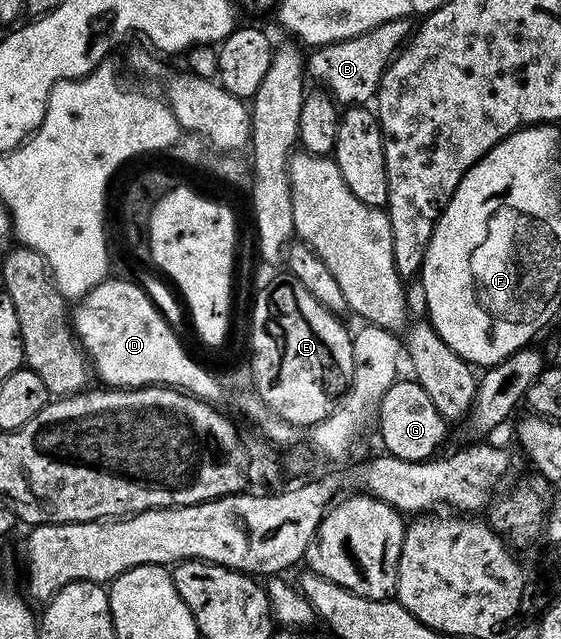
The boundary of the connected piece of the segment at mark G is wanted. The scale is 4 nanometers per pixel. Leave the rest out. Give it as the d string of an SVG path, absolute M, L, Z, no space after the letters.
M397 379L380 401L378 430L380 441L384 444L383 452L389 457L397 457L403 461L427 461L437 456L440 444L450 429L449 422L438 415L438 407L430 400L430 395L422 391L415 379Z

